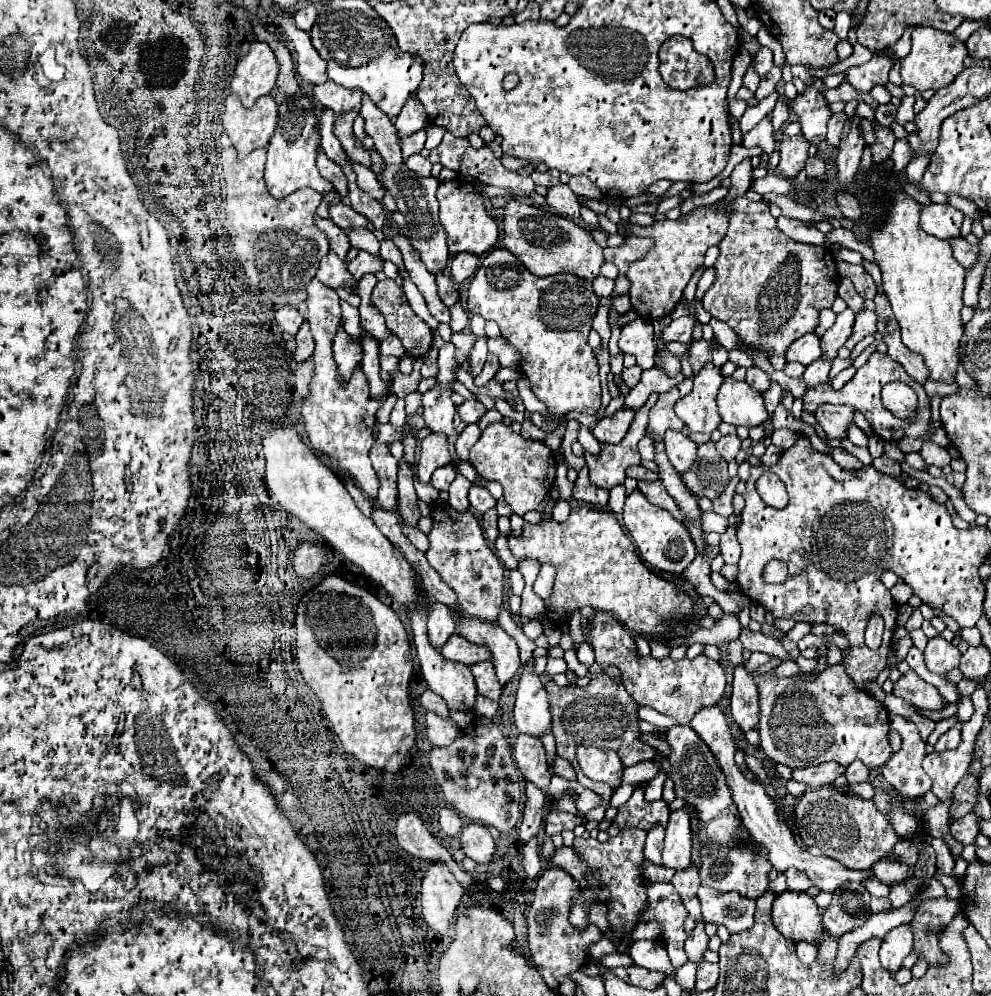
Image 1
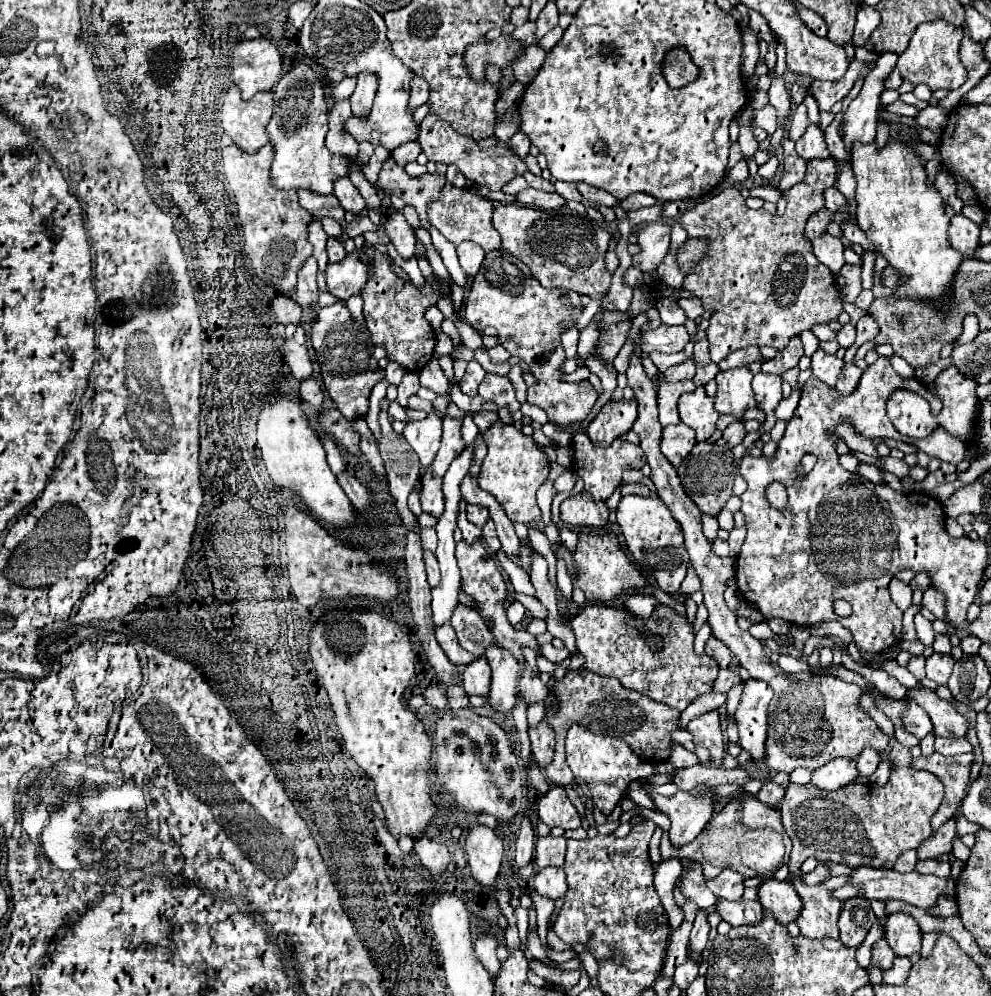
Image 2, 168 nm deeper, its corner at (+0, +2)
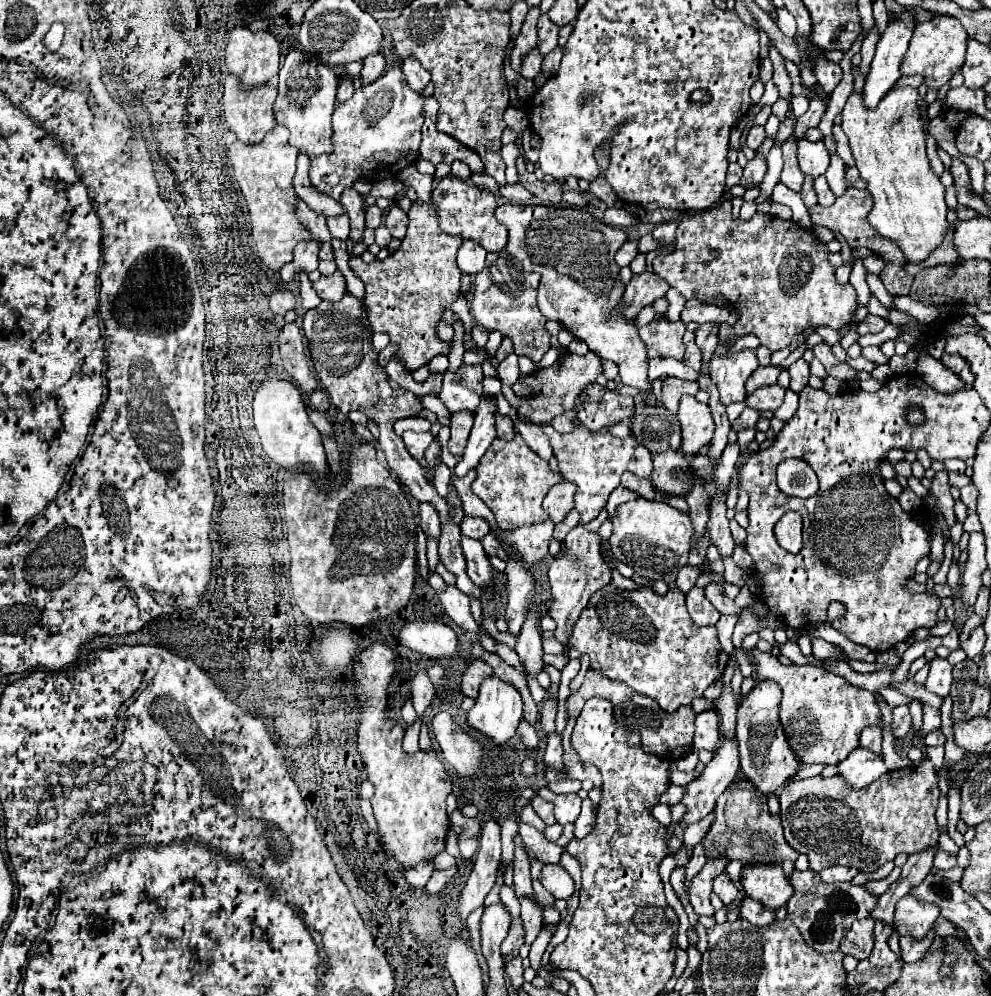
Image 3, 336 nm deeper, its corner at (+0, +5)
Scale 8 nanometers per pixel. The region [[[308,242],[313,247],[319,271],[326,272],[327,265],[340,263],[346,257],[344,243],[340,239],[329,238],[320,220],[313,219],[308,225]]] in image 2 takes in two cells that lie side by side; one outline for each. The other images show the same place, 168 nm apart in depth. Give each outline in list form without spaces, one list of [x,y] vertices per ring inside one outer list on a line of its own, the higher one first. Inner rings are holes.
[[[313,219],[308,225],[308,242],[313,247],[313,256],[317,259],[319,271],[326,272],[328,263],[328,252],[326,242],[329,236],[324,231],[320,220]]]
[[[329,238],[326,242],[326,249],[328,252],[328,263],[340,263],[346,257],[346,249],[344,243],[340,239]]]

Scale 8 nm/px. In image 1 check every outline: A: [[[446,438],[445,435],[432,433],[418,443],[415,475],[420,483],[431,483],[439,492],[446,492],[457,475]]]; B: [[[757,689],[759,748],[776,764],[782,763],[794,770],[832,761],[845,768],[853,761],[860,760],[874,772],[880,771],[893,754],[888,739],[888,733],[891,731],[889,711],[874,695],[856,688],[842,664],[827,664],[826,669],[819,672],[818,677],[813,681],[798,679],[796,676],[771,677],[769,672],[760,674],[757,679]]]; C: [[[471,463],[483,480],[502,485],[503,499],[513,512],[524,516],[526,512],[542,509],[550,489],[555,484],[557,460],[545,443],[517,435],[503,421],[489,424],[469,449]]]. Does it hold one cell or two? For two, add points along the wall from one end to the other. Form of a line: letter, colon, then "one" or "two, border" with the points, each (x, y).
A: two, border (451, 462), (439, 466), (431, 474), (431, 482)
B: one
C: one

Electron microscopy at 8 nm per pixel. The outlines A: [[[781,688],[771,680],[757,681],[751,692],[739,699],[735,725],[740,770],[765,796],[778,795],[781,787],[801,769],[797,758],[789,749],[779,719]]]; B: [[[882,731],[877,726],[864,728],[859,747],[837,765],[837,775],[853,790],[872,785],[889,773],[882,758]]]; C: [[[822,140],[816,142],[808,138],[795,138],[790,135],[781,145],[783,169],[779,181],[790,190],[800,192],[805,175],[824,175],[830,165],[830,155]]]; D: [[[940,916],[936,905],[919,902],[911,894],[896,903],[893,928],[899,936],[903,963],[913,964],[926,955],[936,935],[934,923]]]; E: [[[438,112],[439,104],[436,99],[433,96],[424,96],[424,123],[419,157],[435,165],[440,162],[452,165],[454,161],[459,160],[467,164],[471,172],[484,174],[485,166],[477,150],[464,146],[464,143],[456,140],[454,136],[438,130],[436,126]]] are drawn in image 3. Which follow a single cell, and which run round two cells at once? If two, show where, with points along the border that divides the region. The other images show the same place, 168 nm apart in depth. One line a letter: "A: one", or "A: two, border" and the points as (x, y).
A: one
B: two, border (859, 747), (865, 747), (881, 757)
C: two, border (797, 138), (796, 156), (799, 167), (804, 175)
D: two, border (932, 929), (918, 939), (909, 935), (899, 936)
E: one

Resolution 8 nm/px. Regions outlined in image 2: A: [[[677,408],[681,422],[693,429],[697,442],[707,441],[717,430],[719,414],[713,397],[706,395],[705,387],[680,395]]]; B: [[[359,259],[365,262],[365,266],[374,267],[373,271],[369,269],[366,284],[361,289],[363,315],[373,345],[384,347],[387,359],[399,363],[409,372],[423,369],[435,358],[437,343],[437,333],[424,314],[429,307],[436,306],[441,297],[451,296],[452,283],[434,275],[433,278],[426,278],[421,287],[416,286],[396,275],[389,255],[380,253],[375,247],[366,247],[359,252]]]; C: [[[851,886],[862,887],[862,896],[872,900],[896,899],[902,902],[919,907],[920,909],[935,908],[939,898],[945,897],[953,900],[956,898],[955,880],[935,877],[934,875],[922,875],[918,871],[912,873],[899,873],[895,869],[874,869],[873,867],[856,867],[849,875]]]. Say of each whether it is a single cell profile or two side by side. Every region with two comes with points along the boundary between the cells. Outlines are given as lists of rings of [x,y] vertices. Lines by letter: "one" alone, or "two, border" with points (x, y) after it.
A: one
B: one
C: one

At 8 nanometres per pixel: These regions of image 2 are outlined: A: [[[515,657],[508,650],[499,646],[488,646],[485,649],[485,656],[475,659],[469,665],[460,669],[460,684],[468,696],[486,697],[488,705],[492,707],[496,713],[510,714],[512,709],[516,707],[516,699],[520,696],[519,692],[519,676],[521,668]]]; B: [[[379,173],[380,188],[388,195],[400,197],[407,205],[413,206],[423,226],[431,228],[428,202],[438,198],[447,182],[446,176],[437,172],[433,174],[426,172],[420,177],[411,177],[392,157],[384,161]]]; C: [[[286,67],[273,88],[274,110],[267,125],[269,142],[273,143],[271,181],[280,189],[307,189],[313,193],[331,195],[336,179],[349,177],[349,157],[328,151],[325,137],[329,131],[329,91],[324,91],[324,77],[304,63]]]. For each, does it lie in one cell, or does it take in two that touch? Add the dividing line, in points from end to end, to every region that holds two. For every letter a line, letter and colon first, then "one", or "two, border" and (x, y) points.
A: two, border (485, 655), (490, 668), (490, 682), (486, 697)
B: one
C: one

